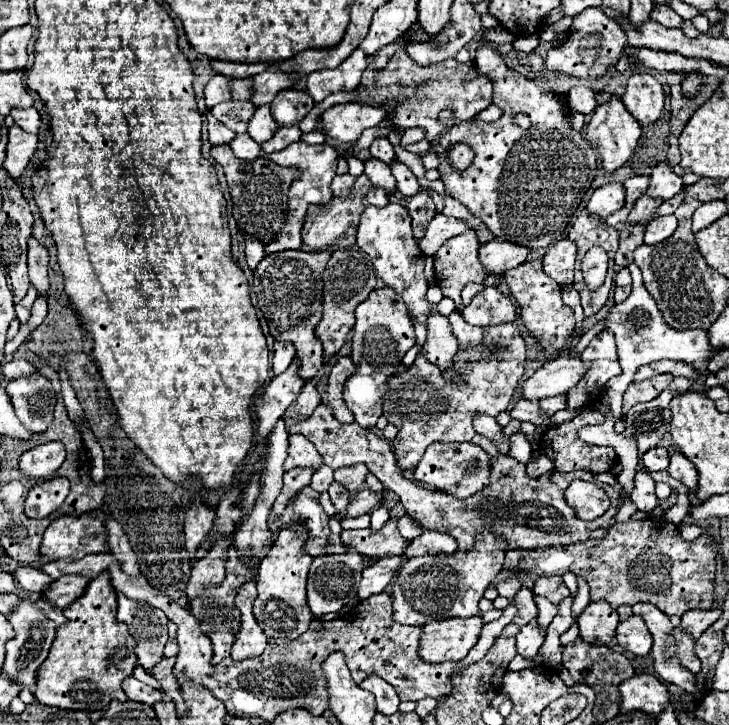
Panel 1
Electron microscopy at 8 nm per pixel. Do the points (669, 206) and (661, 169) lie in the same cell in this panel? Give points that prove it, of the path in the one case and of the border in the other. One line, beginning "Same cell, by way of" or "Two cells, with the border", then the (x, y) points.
Two cells, with the border (663, 201), (669, 200), (670, 198), (674, 198), (674, 196), (677, 196), (678, 194), (680, 194), (680, 192), (684, 191)

